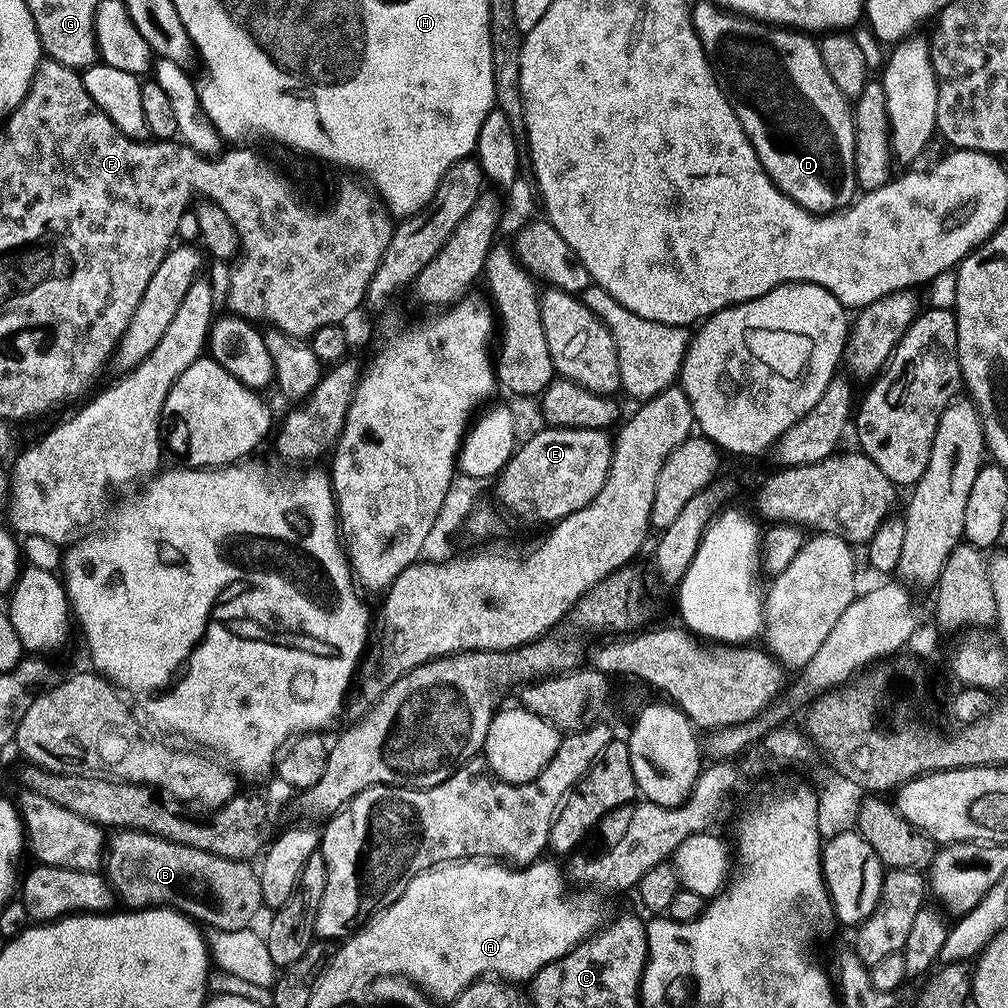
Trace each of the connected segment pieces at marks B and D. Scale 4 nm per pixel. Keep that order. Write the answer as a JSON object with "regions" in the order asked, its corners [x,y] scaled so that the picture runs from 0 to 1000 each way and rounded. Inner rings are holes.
{"regions":[[[[119,823],[112,829],[115,830],[112,833],[110,830],[109,833],[109,861],[111,857],[112,863],[115,864],[116,873],[113,873],[113,881],[120,890],[131,888],[132,902],[165,901],[170,895],[189,912],[199,918],[207,917],[207,922],[215,925],[249,922],[254,917],[254,908],[263,904],[258,866],[249,856],[216,851],[212,847],[204,847],[204,843],[170,837],[167,833],[150,829],[147,825]]],[[[708,2],[702,4],[690,4],[687,9],[687,21],[690,27],[690,33],[694,35],[696,46],[700,50],[700,58],[710,74],[710,80],[714,88],[718,90],[718,96],[724,101],[728,113],[732,113],[732,121],[736,121],[736,129],[744,137],[756,165],[763,177],[780,192],[789,202],[796,204],[801,210],[811,214],[820,214],[826,210],[834,209],[846,201],[851,194],[849,182],[849,116],[846,104],[831,89],[827,77],[823,77],[823,69],[815,62],[813,43],[805,35],[789,31],[785,28],[772,28],[765,24],[757,24],[754,20],[746,20],[742,16],[733,16],[731,12],[723,12],[713,8]]]]}

